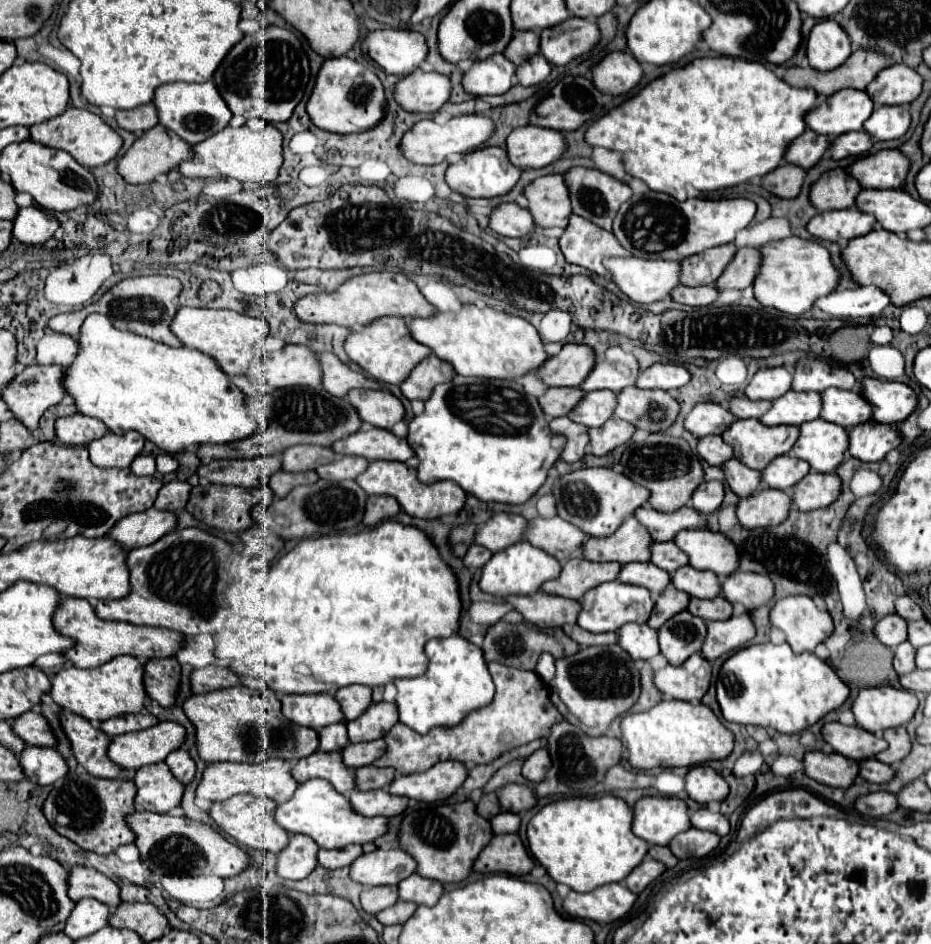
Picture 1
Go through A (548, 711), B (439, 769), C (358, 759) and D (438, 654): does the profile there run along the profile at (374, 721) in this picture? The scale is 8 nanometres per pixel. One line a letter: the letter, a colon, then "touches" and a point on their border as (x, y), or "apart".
A: touches (390, 729)
B: apart
C: touches (366, 741)
D: touches (397, 710)

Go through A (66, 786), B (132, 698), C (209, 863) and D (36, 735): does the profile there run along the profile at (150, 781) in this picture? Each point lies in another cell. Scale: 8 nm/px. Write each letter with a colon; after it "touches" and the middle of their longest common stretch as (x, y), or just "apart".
A: touches (135, 795)
B: apart
C: touches (152, 811)
D: apart

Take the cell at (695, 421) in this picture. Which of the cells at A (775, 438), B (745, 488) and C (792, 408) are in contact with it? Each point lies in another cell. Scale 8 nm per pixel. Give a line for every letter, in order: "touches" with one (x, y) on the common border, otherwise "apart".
A: touches (728, 427)
B: apart
C: apart

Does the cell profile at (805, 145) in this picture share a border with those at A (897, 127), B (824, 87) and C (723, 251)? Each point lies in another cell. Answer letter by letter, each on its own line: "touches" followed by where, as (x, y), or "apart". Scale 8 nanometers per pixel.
A: apart
B: apart
C: apart

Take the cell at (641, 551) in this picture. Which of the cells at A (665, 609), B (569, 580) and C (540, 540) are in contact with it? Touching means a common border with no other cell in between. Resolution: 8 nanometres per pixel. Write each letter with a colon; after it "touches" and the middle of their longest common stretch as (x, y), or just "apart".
A: apart
B: touches (599, 561)
C: touches (582, 544)

